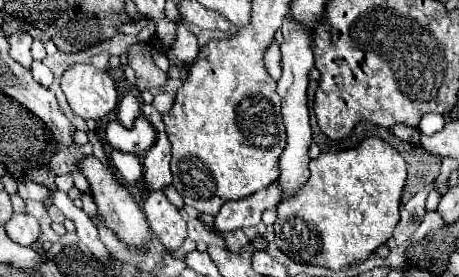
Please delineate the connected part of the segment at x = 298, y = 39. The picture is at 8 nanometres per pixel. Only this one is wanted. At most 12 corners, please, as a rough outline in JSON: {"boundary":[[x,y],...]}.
{"boundary":[[283,22],[281,200],[309,180],[313,42]]}

